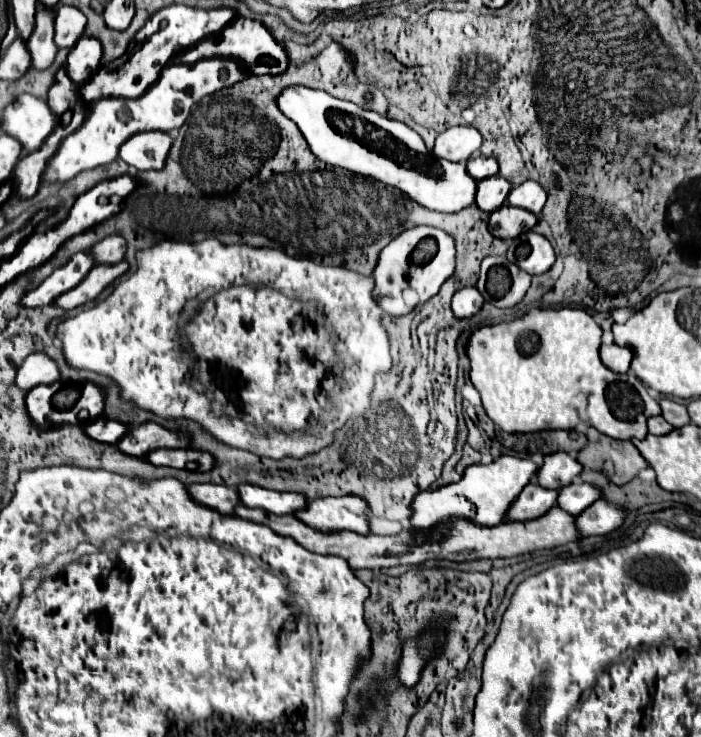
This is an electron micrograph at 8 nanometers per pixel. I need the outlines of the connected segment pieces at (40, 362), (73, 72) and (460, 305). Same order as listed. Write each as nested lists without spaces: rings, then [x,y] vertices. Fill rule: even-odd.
[[[31,354],[25,358],[25,362],[17,368],[15,384],[29,392],[31,388],[39,384],[53,384],[59,380],[59,370],[51,358],[45,354]]]
[[[83,36],[67,58],[67,74],[73,78],[75,84],[83,84],[89,76],[93,76],[101,64],[103,58],[103,46],[97,38]]]
[[[461,288],[455,296],[453,296],[453,304],[451,310],[455,314],[455,318],[471,318],[481,310],[483,304],[483,296],[479,294],[477,288]]]

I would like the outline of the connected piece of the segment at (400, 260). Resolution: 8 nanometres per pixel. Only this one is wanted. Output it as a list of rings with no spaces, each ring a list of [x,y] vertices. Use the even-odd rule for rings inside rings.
[[[413,226],[409,230],[403,230],[397,234],[379,256],[379,262],[373,270],[375,282],[377,282],[377,302],[381,302],[381,308],[391,316],[403,316],[411,312],[415,306],[427,302],[431,296],[439,292],[445,280],[449,280],[455,272],[455,240],[449,232],[433,226]],[[425,238],[437,240],[437,252],[429,258],[413,256],[419,242]]]

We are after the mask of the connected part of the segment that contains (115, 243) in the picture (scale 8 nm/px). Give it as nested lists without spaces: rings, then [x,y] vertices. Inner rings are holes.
[[[113,234],[109,238],[103,238],[95,246],[87,250],[87,254],[97,262],[97,264],[117,264],[125,256],[125,240],[119,234]]]

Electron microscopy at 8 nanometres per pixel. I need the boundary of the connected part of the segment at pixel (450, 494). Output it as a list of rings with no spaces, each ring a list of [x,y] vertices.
[[[501,456],[499,460],[483,466],[469,466],[463,478],[455,484],[447,484],[439,490],[419,492],[413,502],[413,528],[433,528],[447,518],[467,518],[471,508],[475,508],[475,522],[483,522],[485,526],[495,526],[497,522],[505,520],[509,506],[521,494],[521,490],[533,480],[539,466],[533,460],[515,458],[515,456]]]

